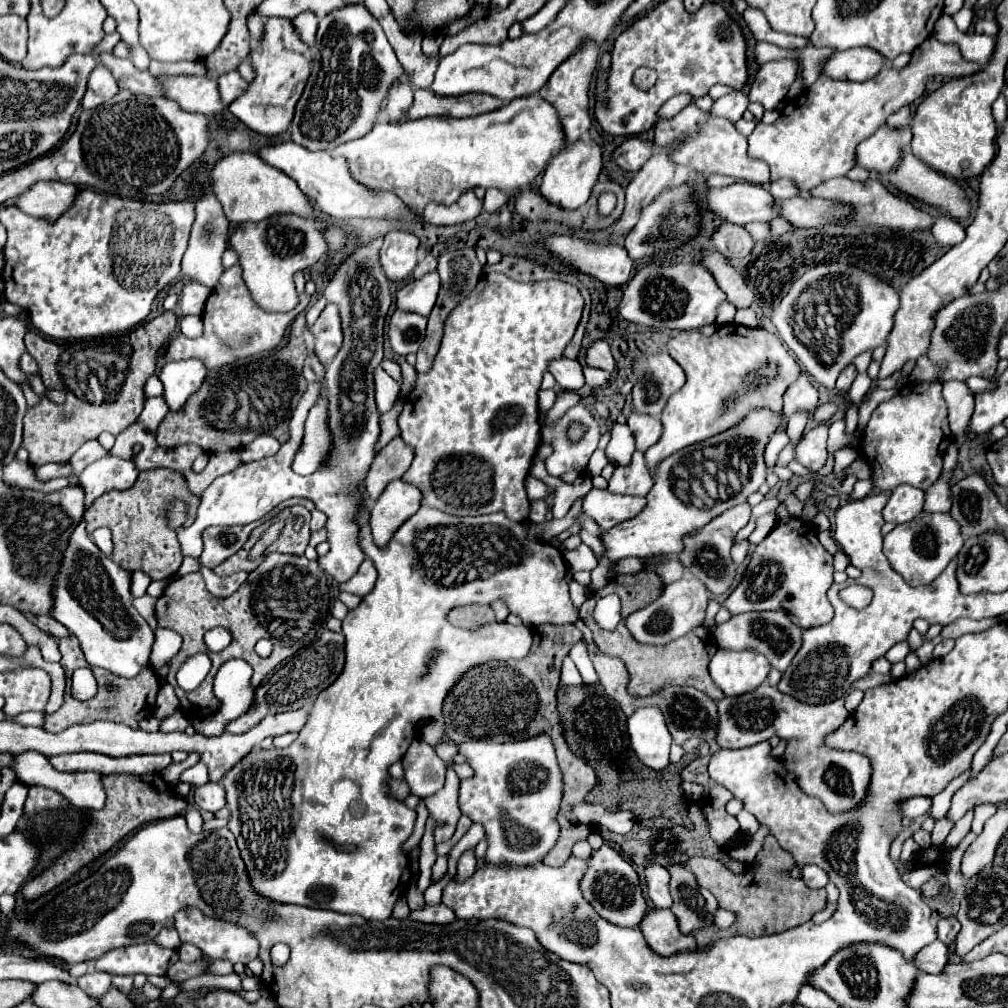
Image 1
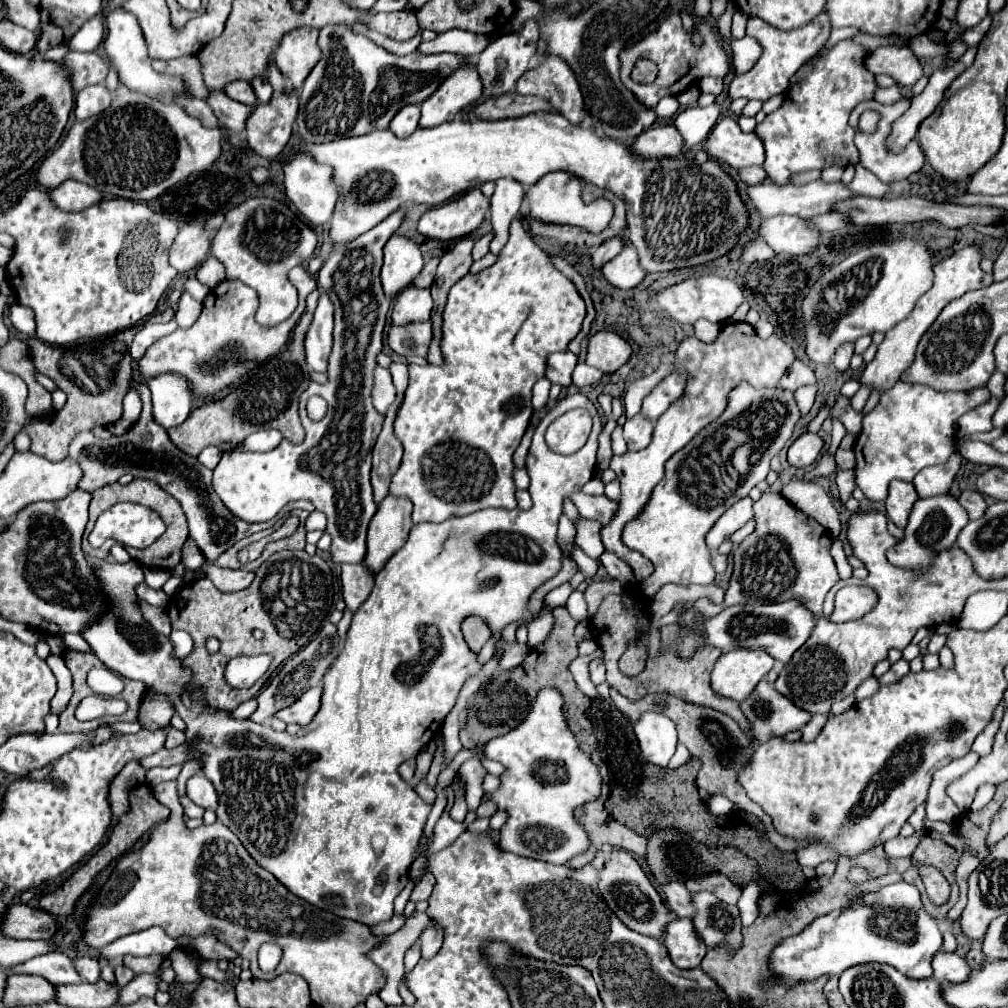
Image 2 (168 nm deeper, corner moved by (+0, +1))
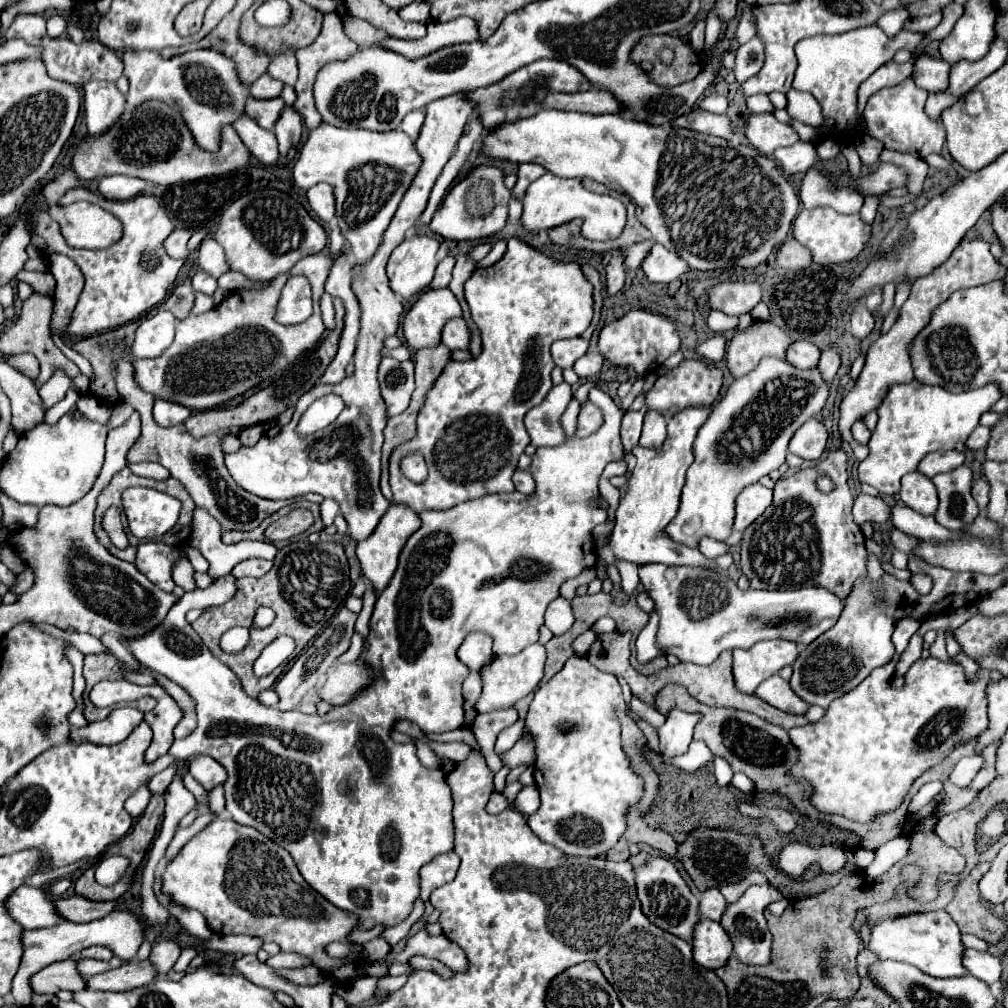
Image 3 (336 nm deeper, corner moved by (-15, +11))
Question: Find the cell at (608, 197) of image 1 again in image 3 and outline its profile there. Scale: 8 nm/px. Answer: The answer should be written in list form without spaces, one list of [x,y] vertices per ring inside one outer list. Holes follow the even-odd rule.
[[[544,173],[528,187],[528,193],[522,205],[524,205],[522,225],[528,231],[544,231],[544,229],[562,225],[566,221],[572,221],[576,217],[582,217],[584,237],[592,241],[606,241],[606,239],[618,237],[626,223],[626,207],[616,197],[588,191],[582,187],[580,179],[560,179],[560,177],[552,177],[550,173]]]

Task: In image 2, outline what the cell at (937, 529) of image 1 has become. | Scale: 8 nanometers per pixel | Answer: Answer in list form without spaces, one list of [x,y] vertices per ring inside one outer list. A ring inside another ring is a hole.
[[[951,493],[935,495],[935,497],[929,497],[929,499],[917,499],[915,509],[909,517],[909,523],[905,527],[905,537],[893,549],[889,549],[887,557],[897,567],[921,571],[921,569],[929,567],[931,559],[937,553],[949,549],[957,541],[959,531],[967,523],[969,523],[969,517],[965,515],[965,509],[957,503],[957,499]]]

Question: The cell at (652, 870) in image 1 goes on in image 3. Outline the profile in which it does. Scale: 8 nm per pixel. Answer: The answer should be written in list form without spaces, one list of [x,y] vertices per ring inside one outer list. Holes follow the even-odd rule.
[[[706,889],[700,895],[700,915],[706,919],[720,921],[724,905],[726,905],[726,899],[722,897],[722,893],[718,889]]]

